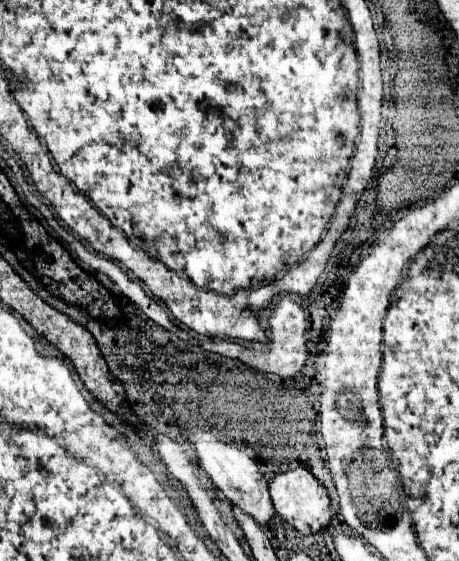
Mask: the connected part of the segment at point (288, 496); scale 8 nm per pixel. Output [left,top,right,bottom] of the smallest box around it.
[268,466,330,534]

